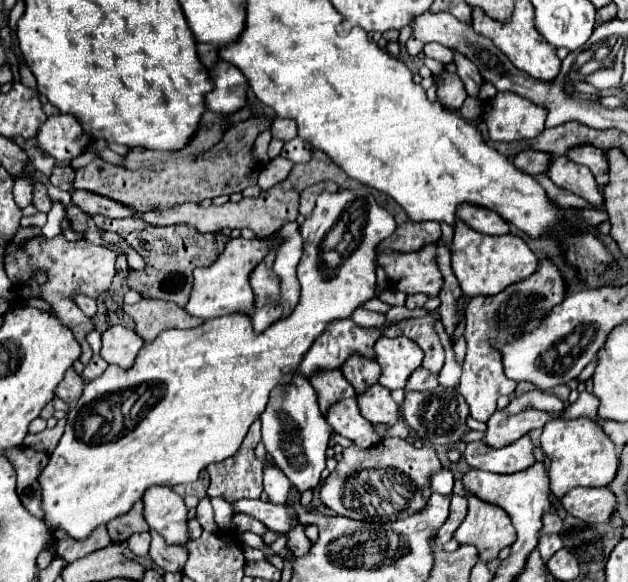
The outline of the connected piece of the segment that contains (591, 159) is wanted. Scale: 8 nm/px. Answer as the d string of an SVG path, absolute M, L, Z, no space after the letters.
M580 145L580 147L572 147L566 157L574 163L580 163L580 165L586 165L594 177L596 177L596 183L602 187L606 181L608 181L608 167L606 167L606 159L604 159L604 153L594 147L594 145Z

